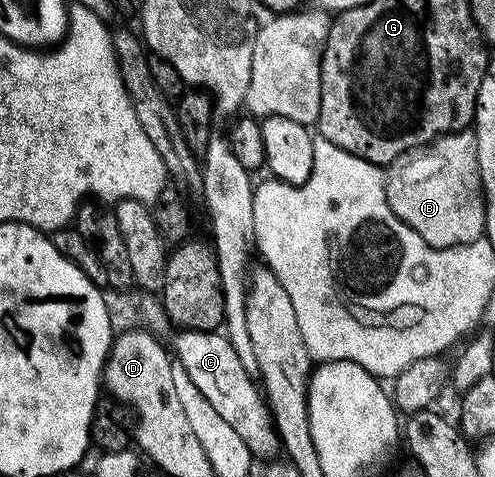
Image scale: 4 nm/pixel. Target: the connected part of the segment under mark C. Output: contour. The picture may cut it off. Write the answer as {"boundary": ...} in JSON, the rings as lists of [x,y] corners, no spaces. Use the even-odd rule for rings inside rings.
{"boundary":[[[185,330],[176,335],[172,351],[181,370],[187,373],[204,399],[222,417],[222,421],[226,421],[226,425],[230,425],[230,429],[234,429],[234,433],[238,433],[238,437],[246,441],[246,449],[250,449],[250,453],[257,460],[268,461],[279,456],[282,449],[267,402],[251,372],[245,369],[238,353],[234,352],[227,336],[221,332]]]}

